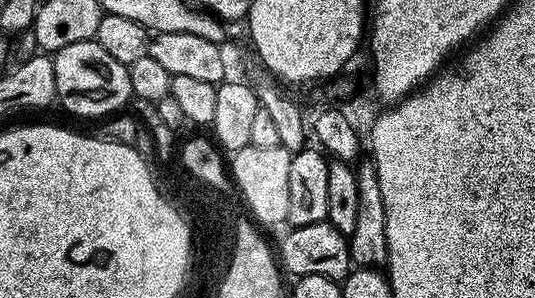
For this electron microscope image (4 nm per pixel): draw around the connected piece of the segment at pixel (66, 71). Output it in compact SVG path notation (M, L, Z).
M95 39L74 41L74 45L58 49L52 55L52 64L59 106L64 106L72 115L81 115L84 119L92 119L95 115L108 117L119 112L127 99L133 98L127 66L114 61Z

